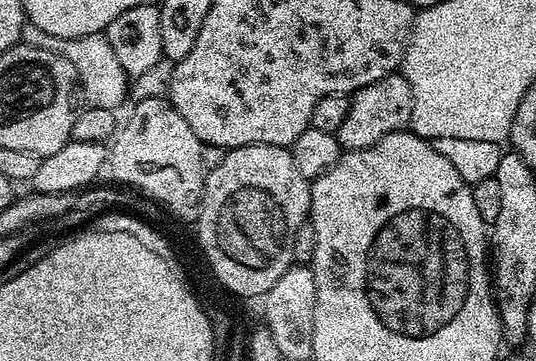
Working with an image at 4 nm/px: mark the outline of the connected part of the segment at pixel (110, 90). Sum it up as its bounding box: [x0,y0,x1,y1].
[22,23,129,110]

